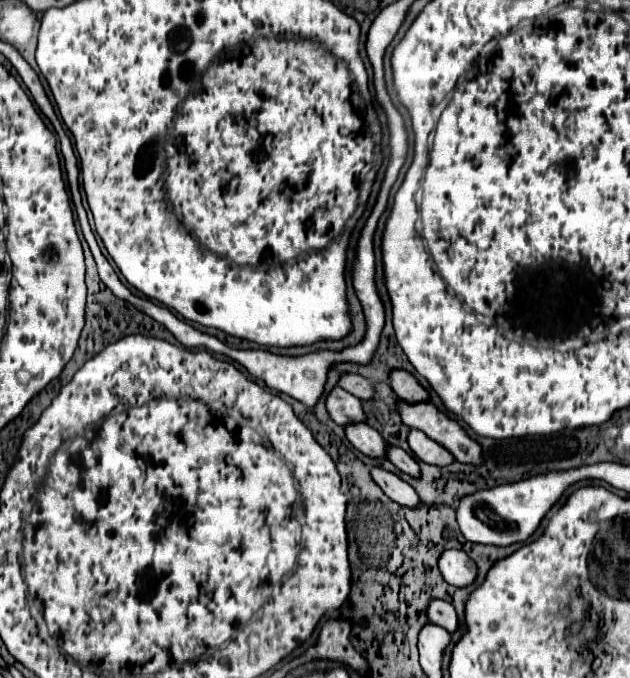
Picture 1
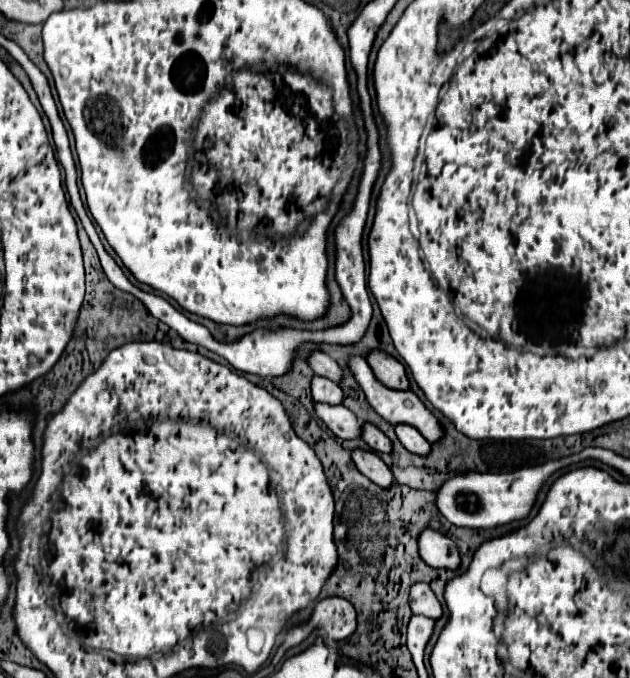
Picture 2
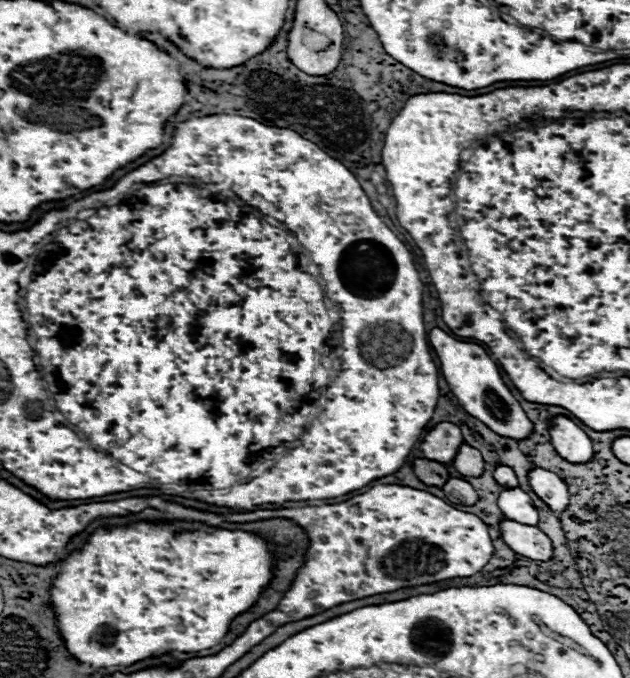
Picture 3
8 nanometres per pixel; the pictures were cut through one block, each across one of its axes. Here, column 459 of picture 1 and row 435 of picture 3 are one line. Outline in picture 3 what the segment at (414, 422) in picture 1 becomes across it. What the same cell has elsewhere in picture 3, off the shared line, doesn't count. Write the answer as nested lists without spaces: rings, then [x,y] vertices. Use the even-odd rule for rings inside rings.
[[[438,422],[420,440],[420,450],[426,458],[448,464],[456,452],[456,446],[460,444],[460,440],[462,440],[462,434],[460,434],[458,426],[454,426],[452,422]]]

